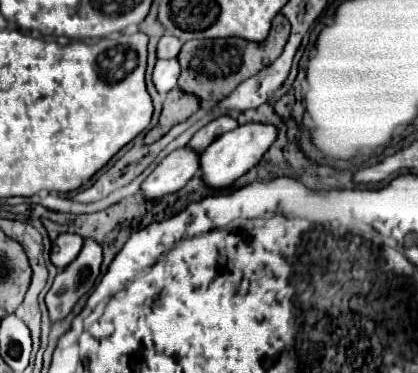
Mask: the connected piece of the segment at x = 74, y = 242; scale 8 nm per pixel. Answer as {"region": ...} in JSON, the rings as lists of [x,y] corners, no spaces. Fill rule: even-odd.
{"region":[[[72,233],[60,235],[52,243],[52,253],[50,253],[50,261],[54,263],[54,267],[58,267],[58,269],[68,267],[78,257],[82,243],[84,243],[84,239],[80,235],[72,235]]]}

